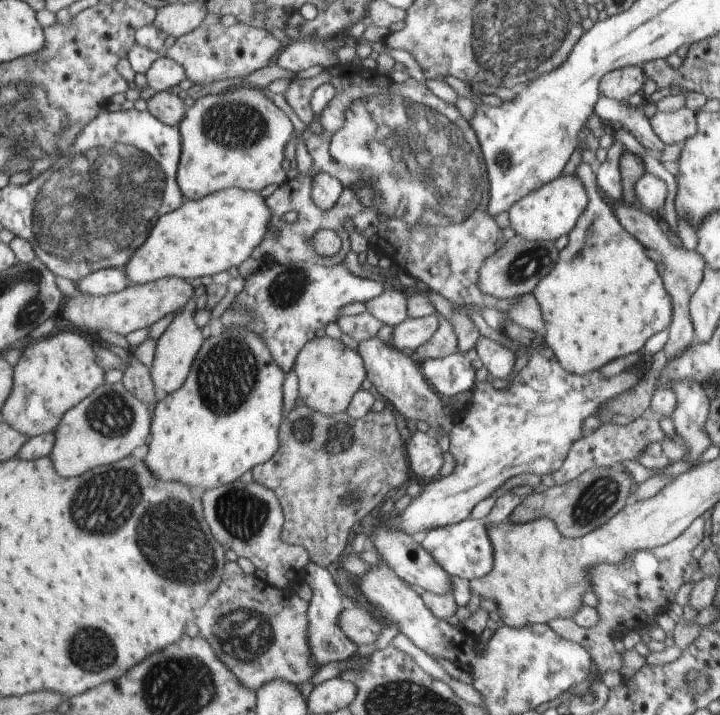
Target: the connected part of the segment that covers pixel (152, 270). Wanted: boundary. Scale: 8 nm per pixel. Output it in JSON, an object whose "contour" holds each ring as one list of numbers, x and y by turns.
{"contour":[[238,187,199,201,187,200,181,209,160,219,149,239,137,244,137,254,126,266,128,276,133,284,148,284,168,277,196,280,238,267,266,236,272,215,270,204,259,192]]}

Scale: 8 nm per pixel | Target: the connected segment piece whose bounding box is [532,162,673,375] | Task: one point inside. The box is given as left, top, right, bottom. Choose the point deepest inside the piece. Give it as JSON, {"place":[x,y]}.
{"place":[604,298]}

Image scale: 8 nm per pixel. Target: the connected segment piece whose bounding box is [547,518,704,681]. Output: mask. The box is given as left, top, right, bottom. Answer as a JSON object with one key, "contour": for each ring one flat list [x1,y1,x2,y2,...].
{"contour":[[702,518,690,524,677,539,661,548,650,552,636,552,622,564,598,563,589,568,587,575,591,590,597,596,599,605,598,621,592,628,582,628,573,618,550,620,548,626,554,633,568,640,578,642,592,656,599,666,599,676,595,681,602,680,606,671,618,671,623,658,614,647,611,635,616,631,643,631,650,628,662,613,667,612,670,604,678,604,678,596,682,596,682,588,686,582,692,582,692,574,698,568,698,562,692,558,692,550,704,540,704,522]]}

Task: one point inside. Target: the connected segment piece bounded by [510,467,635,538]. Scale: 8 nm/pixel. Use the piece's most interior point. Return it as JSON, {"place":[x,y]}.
{"place":[580,506]}

